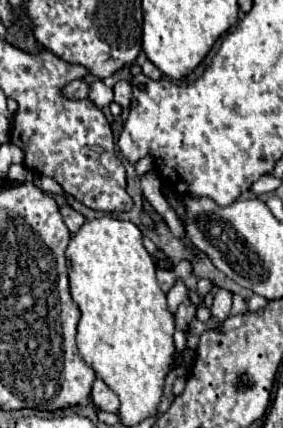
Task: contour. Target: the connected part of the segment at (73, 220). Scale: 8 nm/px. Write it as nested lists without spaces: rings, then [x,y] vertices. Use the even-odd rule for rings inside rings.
[[[70,205],[62,207],[62,209],[60,209],[60,213],[62,213],[62,219],[64,219],[64,223],[68,225],[70,233],[74,235],[74,233],[76,233],[76,231],[82,227],[82,223],[84,223],[84,217],[82,217],[78,211],[74,211]]]

